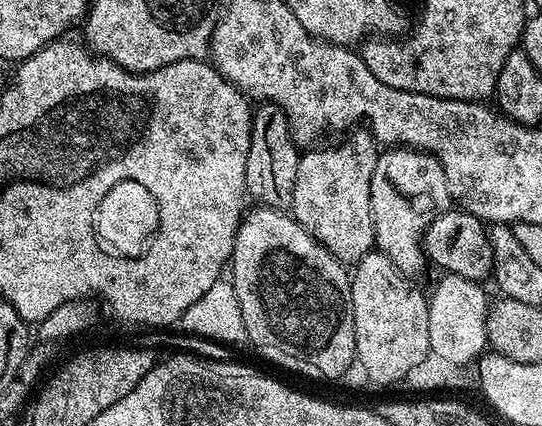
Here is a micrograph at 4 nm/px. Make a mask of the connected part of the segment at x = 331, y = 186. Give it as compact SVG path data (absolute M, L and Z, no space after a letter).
M354 130L349 136L350 141L347 144L334 144L331 148L314 146L299 155L292 205L292 215L300 222L300 226L304 226L304 230L308 230L308 234L312 234L316 242L323 244L337 260L341 260L347 266L364 258L364 254L368 254L375 247L374 215L370 203L372 202L372 170L376 170L380 151L378 141L369 130Z

